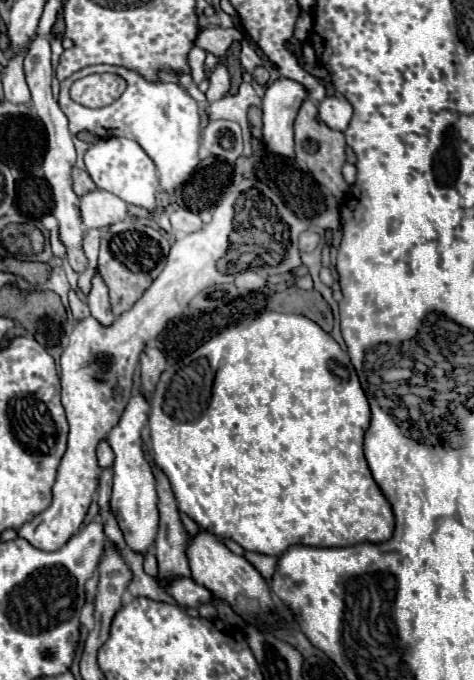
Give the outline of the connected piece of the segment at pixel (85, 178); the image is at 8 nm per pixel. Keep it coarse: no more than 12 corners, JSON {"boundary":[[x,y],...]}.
{"boundary":[[73,169],[73,189],[77,195],[95,191],[87,171]]}

